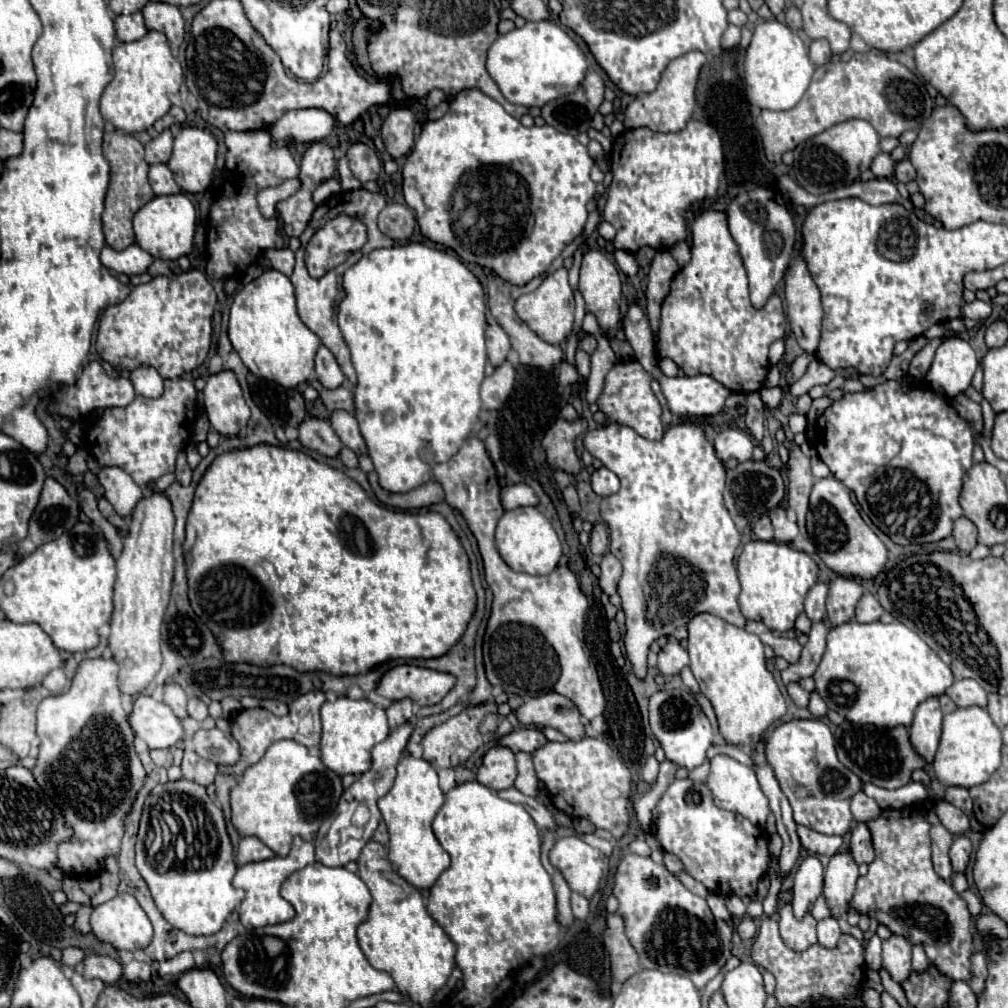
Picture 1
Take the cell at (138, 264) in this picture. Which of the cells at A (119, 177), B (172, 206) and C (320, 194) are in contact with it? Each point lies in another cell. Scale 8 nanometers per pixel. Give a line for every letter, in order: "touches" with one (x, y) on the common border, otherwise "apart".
A: touches (119, 249)
B: touches (145, 249)
C: apart

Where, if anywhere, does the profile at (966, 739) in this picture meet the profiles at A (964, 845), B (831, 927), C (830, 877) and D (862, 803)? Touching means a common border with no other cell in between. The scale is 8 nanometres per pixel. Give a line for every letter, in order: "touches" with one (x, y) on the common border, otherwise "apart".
A: apart
B: apart
C: apart
D: apart

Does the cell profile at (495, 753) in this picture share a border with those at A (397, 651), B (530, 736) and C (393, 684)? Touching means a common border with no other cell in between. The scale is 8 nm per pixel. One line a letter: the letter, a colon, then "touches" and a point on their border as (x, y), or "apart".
A: apart
B: touches (506, 747)
C: apart

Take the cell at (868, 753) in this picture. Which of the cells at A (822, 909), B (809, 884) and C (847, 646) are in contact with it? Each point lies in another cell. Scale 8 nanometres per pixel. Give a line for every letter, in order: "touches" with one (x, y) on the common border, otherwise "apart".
A: apart
B: apart
C: touches (875, 724)

